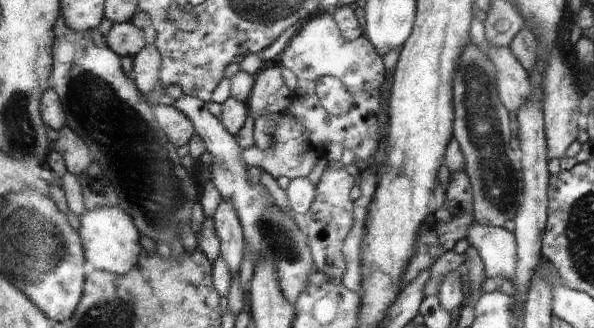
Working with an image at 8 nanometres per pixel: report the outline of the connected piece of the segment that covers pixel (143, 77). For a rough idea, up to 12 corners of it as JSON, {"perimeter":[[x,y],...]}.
{"perimeter":[[148,43],[133,57],[133,76],[148,94],[159,80],[161,55]]}

